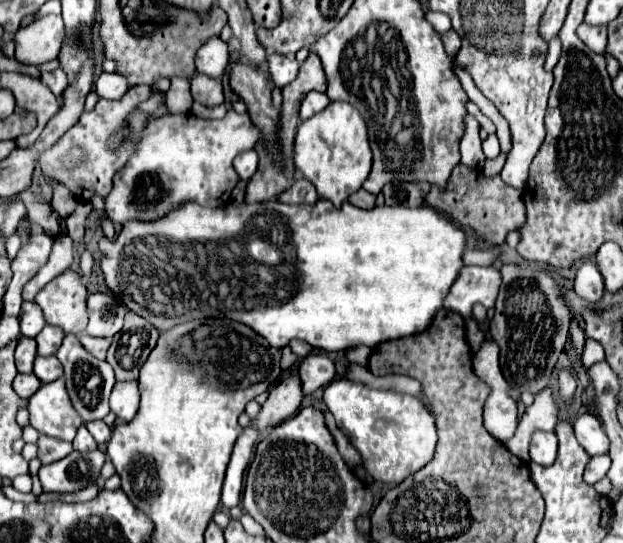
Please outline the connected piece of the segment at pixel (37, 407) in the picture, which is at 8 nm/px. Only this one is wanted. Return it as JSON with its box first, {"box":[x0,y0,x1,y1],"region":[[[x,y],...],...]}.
{"box":[27,378,83,442],"region":[[[63,378],[51,384],[41,384],[41,388],[29,398],[27,410],[31,426],[39,434],[65,442],[73,442],[79,424],[83,424],[71,406]]]}

